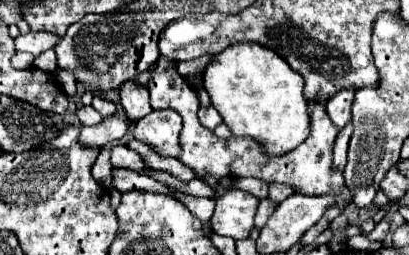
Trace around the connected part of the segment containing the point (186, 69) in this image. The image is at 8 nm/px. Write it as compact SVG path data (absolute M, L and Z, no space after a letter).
M199 57L195 61L183 61L183 63L177 63L177 71L185 77L185 79L191 79L193 81L193 89L195 93L199 93L199 101L201 105L209 105L209 95L207 91L203 89L203 83L201 83L201 75L203 75L203 69L207 67L207 63L211 61L211 57Z

